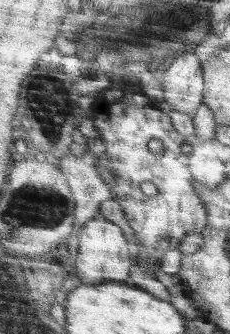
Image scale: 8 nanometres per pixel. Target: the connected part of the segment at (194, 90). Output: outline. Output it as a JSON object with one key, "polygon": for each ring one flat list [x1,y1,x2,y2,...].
{"polygon":[[197,46,179,54,165,68,163,81,166,101,185,114,195,116,206,98,205,62,197,55]]}

